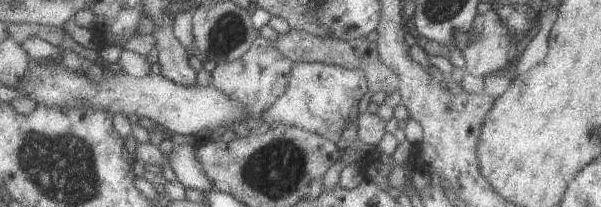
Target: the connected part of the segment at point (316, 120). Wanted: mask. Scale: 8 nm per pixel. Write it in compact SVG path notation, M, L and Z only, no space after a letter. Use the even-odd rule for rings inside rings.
M294 63L292 73L283 98L279 100L279 108L273 106L265 112L265 120L269 122L269 114L273 112L273 122L300 124L302 129L308 129L339 142L349 122L349 108L353 104L361 104L369 96L367 77L359 69L346 69L339 65L323 63Z

